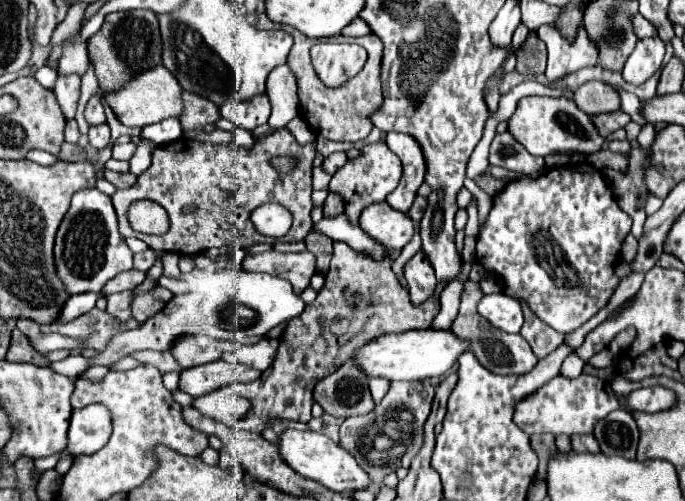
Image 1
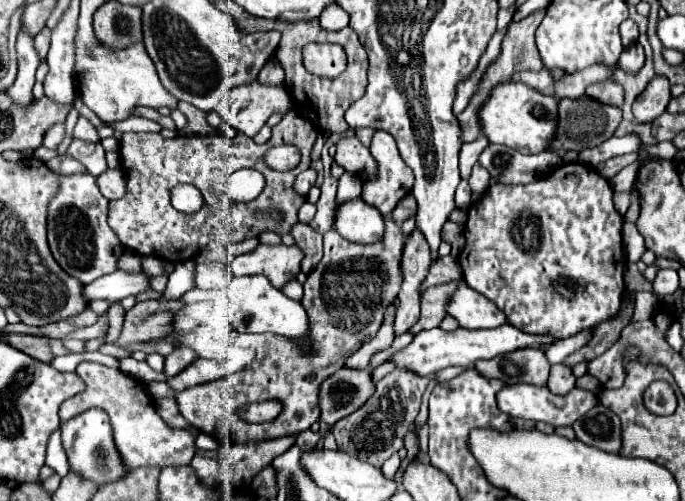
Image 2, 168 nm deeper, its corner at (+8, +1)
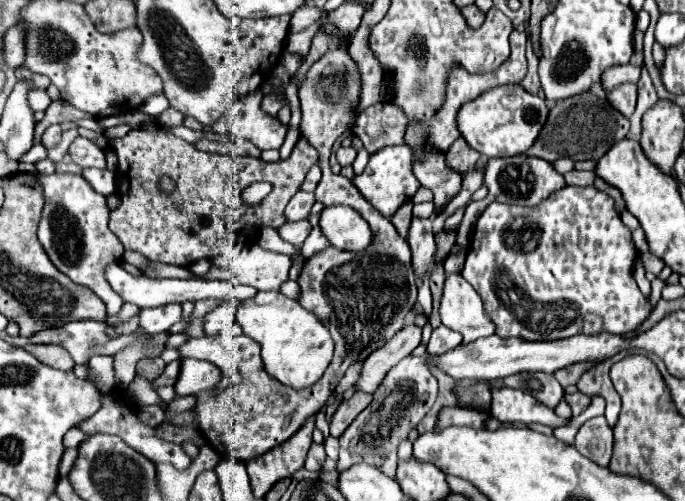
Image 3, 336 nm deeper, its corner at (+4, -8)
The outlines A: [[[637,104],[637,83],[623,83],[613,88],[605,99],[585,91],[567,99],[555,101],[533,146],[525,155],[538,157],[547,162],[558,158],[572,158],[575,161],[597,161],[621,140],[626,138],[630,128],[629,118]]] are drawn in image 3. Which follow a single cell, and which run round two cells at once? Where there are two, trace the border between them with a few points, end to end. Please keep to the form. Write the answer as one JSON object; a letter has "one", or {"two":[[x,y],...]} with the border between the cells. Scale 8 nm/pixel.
{"A":{"two":[[606,97],[616,109],[628,118]]}}

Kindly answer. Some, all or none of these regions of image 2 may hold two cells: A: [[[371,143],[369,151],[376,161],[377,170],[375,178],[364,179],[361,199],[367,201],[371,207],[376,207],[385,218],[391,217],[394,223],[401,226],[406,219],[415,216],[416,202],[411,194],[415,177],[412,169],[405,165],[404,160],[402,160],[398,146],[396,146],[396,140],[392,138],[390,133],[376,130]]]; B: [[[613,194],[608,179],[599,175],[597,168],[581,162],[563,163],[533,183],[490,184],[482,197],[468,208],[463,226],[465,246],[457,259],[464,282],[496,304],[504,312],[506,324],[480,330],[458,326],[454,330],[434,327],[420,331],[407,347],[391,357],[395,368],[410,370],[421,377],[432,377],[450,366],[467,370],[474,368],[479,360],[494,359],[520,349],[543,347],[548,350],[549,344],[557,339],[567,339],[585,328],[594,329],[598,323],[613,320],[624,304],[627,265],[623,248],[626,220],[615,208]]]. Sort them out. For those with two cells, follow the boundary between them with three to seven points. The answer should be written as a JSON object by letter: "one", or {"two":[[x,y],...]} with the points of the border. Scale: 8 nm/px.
{"A":{"two":[[410,194],[405,195],[395,205],[390,216]]},"B":{"two":[[506,322],[525,332],[549,333],[556,339]]}}

